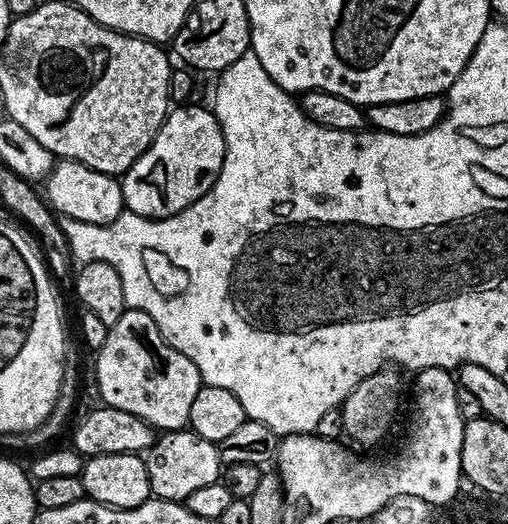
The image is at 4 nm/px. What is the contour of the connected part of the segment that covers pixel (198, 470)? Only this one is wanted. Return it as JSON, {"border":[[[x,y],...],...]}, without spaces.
{"border":[[[168,431],[157,436],[151,449],[147,450],[146,460],[152,493],[162,501],[187,502],[192,492],[222,477],[219,448],[191,431]]]}

